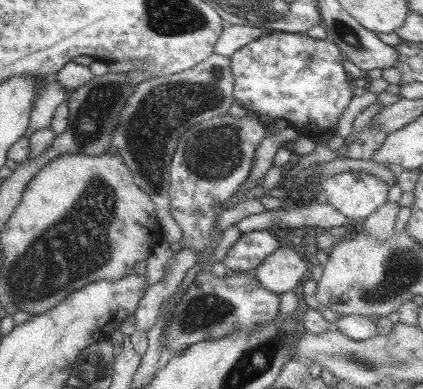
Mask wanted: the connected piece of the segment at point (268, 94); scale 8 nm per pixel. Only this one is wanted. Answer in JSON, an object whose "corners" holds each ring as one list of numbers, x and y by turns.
{"corners":[[264,32,229,56,233,78,231,97,234,103,242,106,249,114,262,114,273,120,282,119,294,127,298,134,316,140,324,133,332,134,340,114,353,96,349,88,350,77,340,63,342,59,338,47,328,38,316,39,303,33]]}

